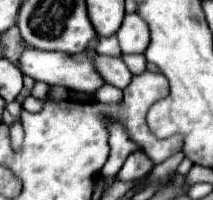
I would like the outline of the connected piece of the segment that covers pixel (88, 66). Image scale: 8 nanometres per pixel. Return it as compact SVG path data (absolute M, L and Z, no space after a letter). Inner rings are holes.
M26 49L20 55L20 71L24 75L30 75L36 81L44 81L48 85L64 85L70 91L78 91L78 93L84 93L94 99L96 91L106 85L106 83L102 83L102 75L98 75L98 71L94 71L94 55L98 55L98 53L82 51L78 55L66 55L66 53L54 53L54 51Z

